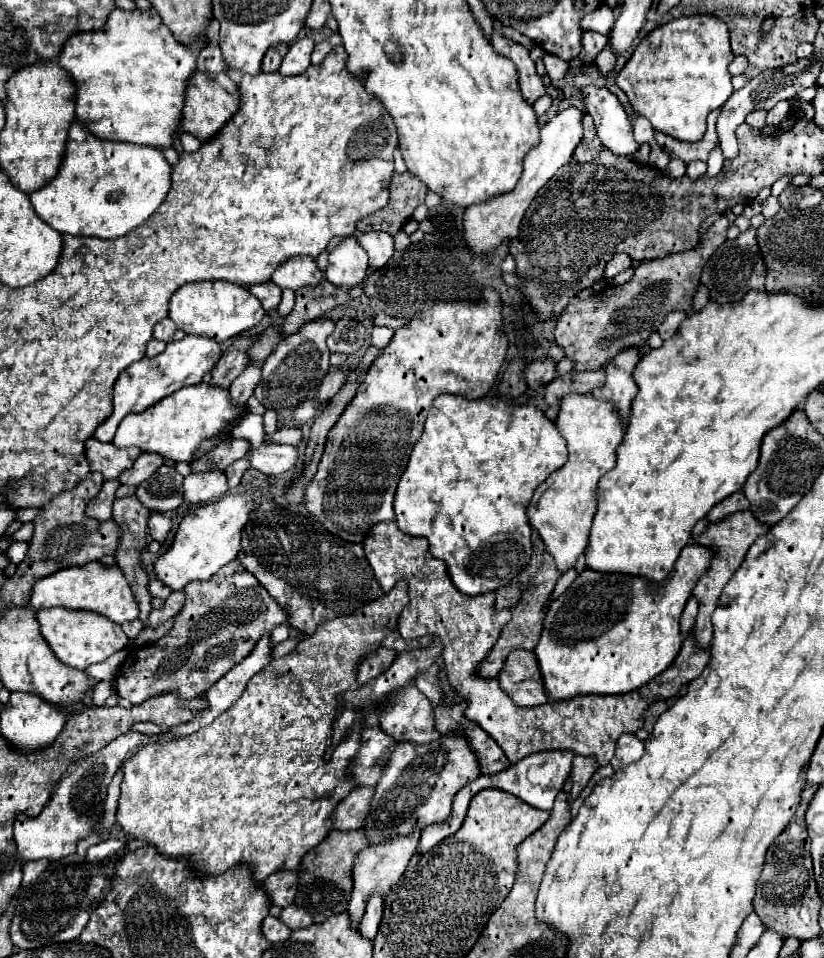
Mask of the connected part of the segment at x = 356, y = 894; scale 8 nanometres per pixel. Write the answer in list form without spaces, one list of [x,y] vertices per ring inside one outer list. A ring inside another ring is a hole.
[[[406,836],[402,840],[390,840],[390,844],[380,844],[378,848],[366,848],[362,850],[356,860],[354,860],[354,868],[352,868],[352,880],[354,880],[354,888],[352,888],[352,898],[348,902],[348,916],[350,922],[354,924],[354,928],[360,926],[362,916],[364,916],[364,908],[370,896],[384,896],[392,890],[392,886],[400,880],[400,876],[404,874],[410,856],[414,854],[416,846],[418,846],[418,838],[420,836]]]

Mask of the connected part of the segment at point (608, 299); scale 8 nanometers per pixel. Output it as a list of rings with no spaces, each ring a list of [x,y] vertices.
[[[722,216],[710,224],[708,232],[700,238],[698,246],[680,254],[670,254],[658,260],[644,260],[636,270],[630,282],[620,286],[608,286],[602,292],[594,294],[588,300],[574,298],[562,312],[558,326],[554,330],[558,346],[564,348],[566,358],[574,362],[576,372],[598,370],[606,366],[612,356],[628,348],[646,346],[650,334],[658,332],[660,322],[672,310],[690,310],[692,298],[698,288],[698,276],[702,264],[712,256],[712,252],[726,242],[726,230],[732,222]]]

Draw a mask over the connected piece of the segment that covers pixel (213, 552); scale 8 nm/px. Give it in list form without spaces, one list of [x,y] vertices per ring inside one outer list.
[[[226,494],[216,502],[202,504],[188,512],[178,526],[172,546],[154,564],[158,580],[162,580],[162,584],[170,586],[172,590],[182,590],[192,580],[208,580],[214,576],[222,566],[238,556],[242,530],[248,524],[254,506],[256,504],[250,494]]]

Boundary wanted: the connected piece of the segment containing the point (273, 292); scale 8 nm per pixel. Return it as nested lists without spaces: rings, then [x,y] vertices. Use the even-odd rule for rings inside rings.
[[[264,282],[264,284],[252,284],[248,288],[254,296],[258,296],[258,300],[262,302],[264,310],[272,310],[280,304],[280,298],[282,298],[282,290],[274,284],[274,282]]]

